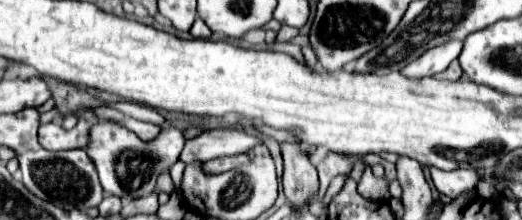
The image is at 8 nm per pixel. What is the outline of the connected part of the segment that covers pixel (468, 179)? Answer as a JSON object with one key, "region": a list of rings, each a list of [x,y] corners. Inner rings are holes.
{"region":[[[429,166],[429,172],[431,172],[435,188],[440,193],[447,194],[449,198],[453,199],[461,192],[467,191],[474,192],[471,195],[471,200],[478,197],[476,189],[479,178],[477,178],[475,170],[439,170],[435,166]]]}

